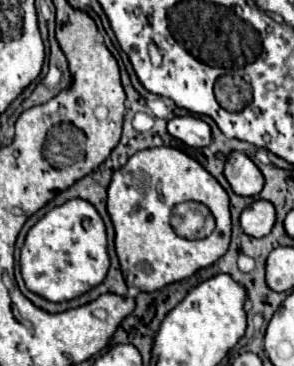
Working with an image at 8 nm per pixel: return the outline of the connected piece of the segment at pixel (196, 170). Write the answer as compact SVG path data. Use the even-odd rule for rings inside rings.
M177 148L141 150L115 170L107 188L107 212L115 226L115 250L123 274L135 276L133 286L139 292L155 292L167 284L191 278L197 270L217 262L229 248L231 216L227 192L197 160ZM187 200L205 204L217 222L217 228L205 240L177 238L169 224L173 206Z

